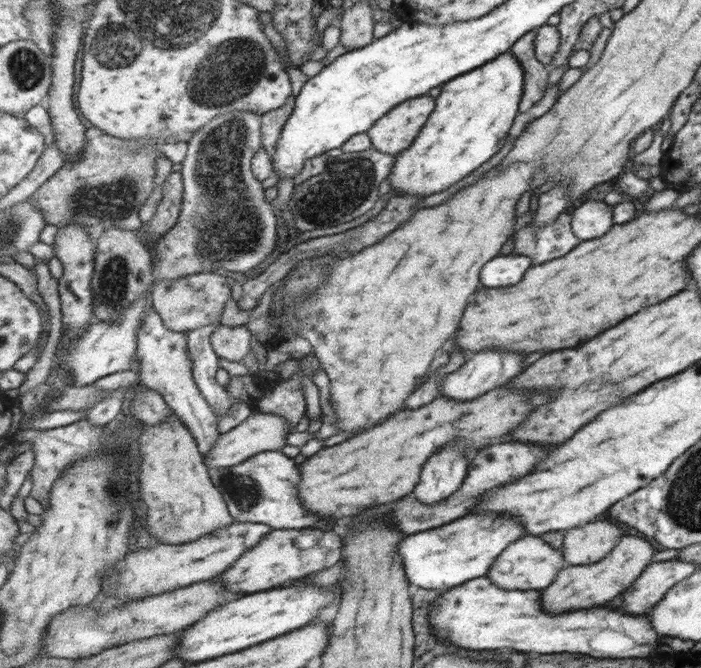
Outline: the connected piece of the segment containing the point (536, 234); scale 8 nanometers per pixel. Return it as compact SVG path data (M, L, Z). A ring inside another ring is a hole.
M560 212L556 219L547 226L521 227L513 239L513 252L515 255L525 255L541 264L545 260L557 258L567 254L578 238L570 229L570 214Z

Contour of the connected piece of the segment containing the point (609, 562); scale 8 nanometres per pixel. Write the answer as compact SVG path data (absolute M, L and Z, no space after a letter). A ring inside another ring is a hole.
M623 535L615 543L615 546L596 563L584 565L564 566L558 572L557 578L550 584L551 588L543 588L543 604L551 608L551 612L567 612L567 610L581 610L599 606L603 602L609 602L617 594L621 594L630 584L636 582L651 562L653 548L645 539L631 535Z

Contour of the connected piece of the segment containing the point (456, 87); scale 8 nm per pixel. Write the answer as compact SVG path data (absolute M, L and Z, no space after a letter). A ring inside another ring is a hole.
M511 51L443 83L425 126L413 143L394 158L387 176L394 197L423 199L440 193L487 162L504 144L503 138L517 114L524 87L524 70Z

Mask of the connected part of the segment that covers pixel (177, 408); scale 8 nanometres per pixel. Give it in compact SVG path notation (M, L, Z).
M153 307L148 310L146 318L142 320L142 328L138 340L138 357L140 358L140 386L160 392L171 408L172 414L175 415L191 432L194 440L197 442L198 451L203 457L208 454L211 447L214 446L218 439L219 432L216 429L217 418L213 415L212 409L205 399L199 394L199 390L191 378L191 363L186 355L186 334L187 332L175 332L165 326L164 320L159 312Z

